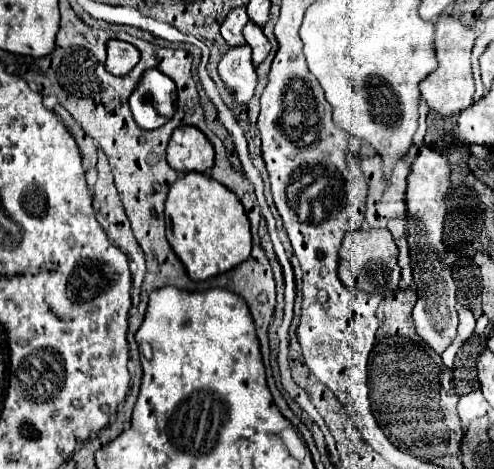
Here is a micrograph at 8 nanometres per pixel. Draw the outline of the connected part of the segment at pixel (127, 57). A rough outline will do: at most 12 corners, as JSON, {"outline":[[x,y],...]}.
{"outline":[[127,42],[107,44],[107,70],[129,74],[139,62],[139,50]]}

